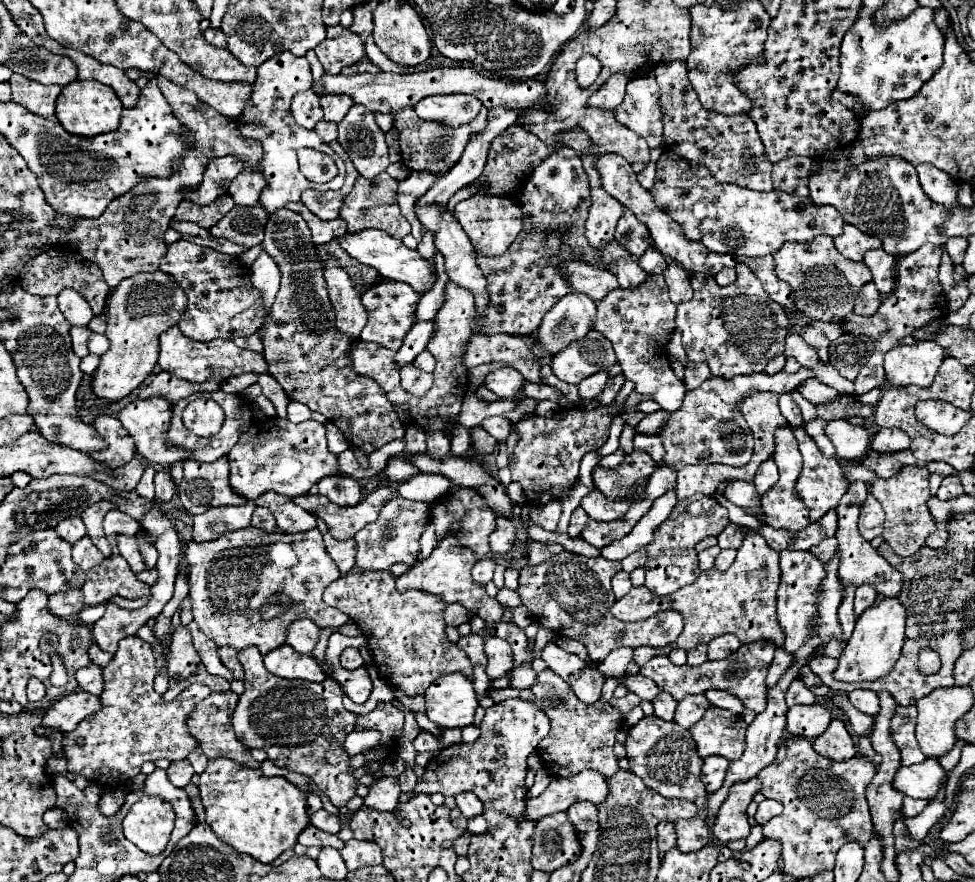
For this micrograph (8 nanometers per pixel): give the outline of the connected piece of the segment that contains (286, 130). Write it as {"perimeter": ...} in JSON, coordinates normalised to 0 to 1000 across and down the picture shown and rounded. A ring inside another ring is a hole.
{"perimeter":[[[295,58],[283,60],[281,65],[277,65],[277,69],[271,69],[265,76],[263,96],[261,96],[261,103],[258,103],[258,110],[254,117],[255,121],[258,121],[258,128],[250,129],[249,127],[244,134],[244,138],[246,142],[261,141],[259,147],[257,145],[246,145],[246,150],[252,156],[266,159],[270,166],[271,180],[269,180],[269,194],[273,196],[274,209],[267,221],[266,229],[269,235],[276,243],[281,241],[287,235],[293,235],[297,239],[308,241],[314,248],[316,257],[320,260],[320,273],[324,278],[332,278],[338,271],[355,265],[356,255],[352,248],[343,248],[343,251],[334,253],[328,246],[324,246],[320,239],[316,239],[316,235],[310,230],[310,226],[308,226],[310,217],[312,214],[324,214],[324,210],[318,207],[308,196],[304,171],[308,167],[318,167],[318,169],[324,169],[324,171],[334,171],[334,173],[338,173],[343,178],[343,183],[345,183],[345,187],[349,192],[347,198],[355,198],[355,192],[353,192],[353,183],[322,149],[310,146],[302,137],[299,126],[297,126],[297,115],[299,115],[299,111],[306,103],[318,101],[318,99],[320,99],[320,83],[318,83],[316,69],[312,65],[304,65],[302,60],[295,60]]]}

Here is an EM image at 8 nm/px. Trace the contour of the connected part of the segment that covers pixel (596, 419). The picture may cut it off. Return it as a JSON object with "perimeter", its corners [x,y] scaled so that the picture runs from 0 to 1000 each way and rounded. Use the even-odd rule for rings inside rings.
{"perimeter":[[[634,425],[622,434],[622,441],[611,450],[615,461],[614,467],[600,467],[589,461],[585,468],[574,466],[570,473],[542,473],[537,477],[531,477],[527,484],[531,489],[531,505],[527,507],[527,525],[525,543],[535,550],[539,570],[546,575],[552,575],[554,570],[560,573],[572,563],[593,543],[593,527],[595,520],[605,511],[615,509],[625,495],[625,488],[630,472],[623,467],[623,461],[630,455],[634,441],[640,437],[640,427]]]}

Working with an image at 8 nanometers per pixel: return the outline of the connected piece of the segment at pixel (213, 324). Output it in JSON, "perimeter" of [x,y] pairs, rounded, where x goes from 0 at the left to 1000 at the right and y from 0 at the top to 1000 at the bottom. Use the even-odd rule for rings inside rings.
{"perimeter":[[[185,271],[172,278],[172,285],[164,296],[164,307],[174,310],[193,337],[193,350],[183,366],[191,382],[199,387],[256,382],[263,378],[265,368],[269,368],[271,355],[265,341],[265,330],[256,323],[254,303],[246,300],[244,294],[234,294],[234,289],[215,280],[203,280],[201,276]]]}

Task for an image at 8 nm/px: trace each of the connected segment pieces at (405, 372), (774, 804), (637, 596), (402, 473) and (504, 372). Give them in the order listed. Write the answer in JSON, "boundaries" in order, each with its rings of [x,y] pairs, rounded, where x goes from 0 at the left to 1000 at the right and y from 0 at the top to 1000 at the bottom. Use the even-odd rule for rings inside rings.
{"boundaries":[[[[425,412],[414,414],[410,418],[410,427],[412,427],[412,439],[425,448],[435,448],[443,439],[443,423],[429,418]]],[[[786,906],[786,908],[782,908],[782,910],[777,913],[777,920],[775,920],[773,929],[777,931],[777,935],[782,935],[782,933],[790,931],[792,926],[796,926],[796,924],[800,924],[800,922],[802,922],[802,913],[800,913],[800,908]]],[[[767,600],[761,620],[757,622],[757,629],[747,647],[720,647],[714,661],[704,663],[683,677],[675,677],[663,666],[648,666],[642,677],[634,679],[628,686],[626,695],[636,704],[658,704],[667,697],[673,697],[675,693],[691,690],[702,697],[704,709],[689,734],[697,734],[704,738],[710,738],[716,731],[722,731],[743,718],[755,720],[761,729],[790,724],[796,727],[796,731],[802,731],[804,718],[796,702],[796,668],[800,659],[798,632],[800,627],[790,622],[775,600]]],[[[400,519],[398,526],[396,526],[394,539],[402,545],[416,545],[416,543],[425,541],[430,535],[429,531],[417,520],[402,522]]],[[[517,416],[517,418],[509,418],[509,421],[501,423],[498,430],[496,430],[496,434],[513,452],[527,452],[527,448],[537,437],[537,427],[535,427],[533,421],[529,421],[525,416]]]]}

